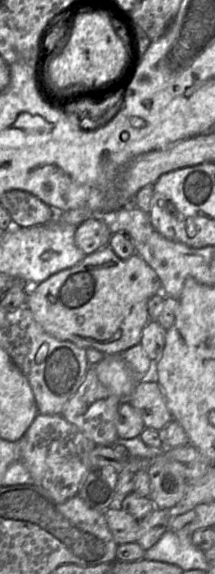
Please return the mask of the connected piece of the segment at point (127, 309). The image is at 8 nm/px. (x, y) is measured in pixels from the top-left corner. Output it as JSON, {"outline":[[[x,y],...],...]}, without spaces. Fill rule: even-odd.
{"outline":[[[105,246],[86,255],[77,265],[52,275],[42,283],[30,285],[26,307],[44,331],[58,340],[71,341],[84,349],[94,348],[105,355],[115,355],[140,343],[143,328],[150,321],[148,301],[161,292],[159,277],[138,254],[120,259],[109,246]]]}

